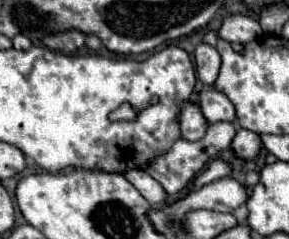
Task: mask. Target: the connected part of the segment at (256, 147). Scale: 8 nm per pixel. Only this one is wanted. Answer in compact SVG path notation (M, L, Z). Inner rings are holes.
M239 128L235 138L233 138L233 144L231 144L235 156L239 158L255 158L261 150L261 140L259 140L259 134L251 132L251 130L245 130L245 128Z

